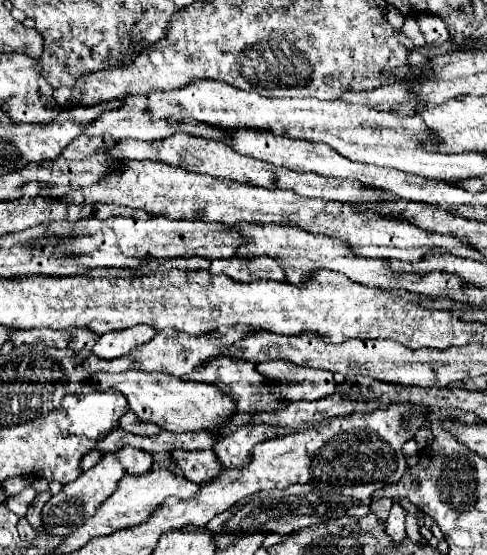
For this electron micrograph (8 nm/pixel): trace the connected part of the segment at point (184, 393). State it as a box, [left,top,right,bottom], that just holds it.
[87,369,235,433]

